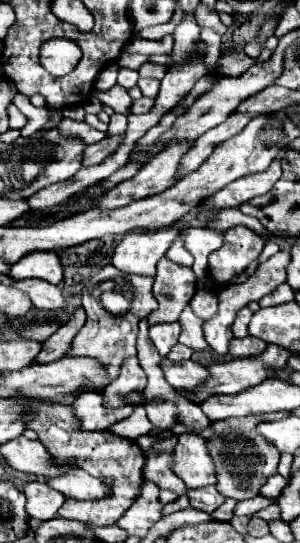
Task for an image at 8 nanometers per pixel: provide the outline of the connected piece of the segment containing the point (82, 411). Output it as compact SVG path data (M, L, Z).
M81 393L75 403L73 411L77 419L81 421L81 429L85 431L105 431L111 425L127 419L133 413L131 405L117 407L117 409L107 409L103 405L103 397L99 393Z

